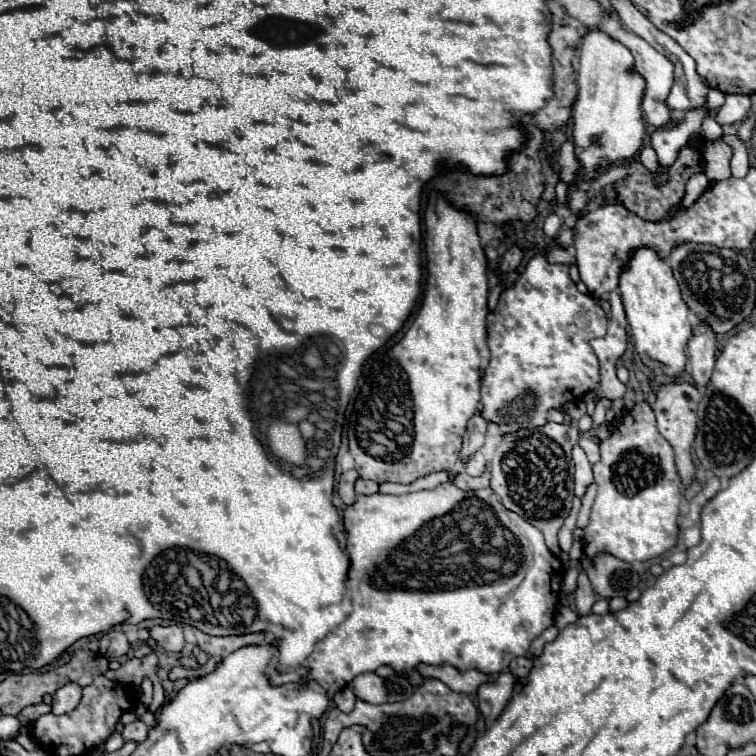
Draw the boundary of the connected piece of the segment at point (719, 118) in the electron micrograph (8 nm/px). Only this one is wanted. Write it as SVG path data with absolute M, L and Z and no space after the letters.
M727 95L727 101L717 111L715 121L719 125L731 125L731 123L737 123L737 121L743 121L749 107L751 107L751 101L749 101L747 95Z

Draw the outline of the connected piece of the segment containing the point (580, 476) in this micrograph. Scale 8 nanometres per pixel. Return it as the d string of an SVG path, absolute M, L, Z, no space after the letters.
M581 445L573 447L573 461L575 461L575 495L583 497L587 485L593 481L593 473L591 473L591 463L583 451Z

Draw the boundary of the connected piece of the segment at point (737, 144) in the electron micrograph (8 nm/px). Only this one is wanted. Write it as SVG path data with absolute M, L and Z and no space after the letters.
M723 135L721 139L727 145L731 145L731 149L733 149L731 175L733 177L745 177L747 171L749 171L749 159L747 159L747 147L745 147L745 143L739 139L739 135Z

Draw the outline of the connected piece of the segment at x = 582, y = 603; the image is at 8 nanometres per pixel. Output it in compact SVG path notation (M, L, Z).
M583 569L579 573L579 579L577 579L577 589L573 593L573 599L575 599L575 607L579 611L579 615L589 615L591 613L591 605L595 603L595 591L587 579L587 574Z

